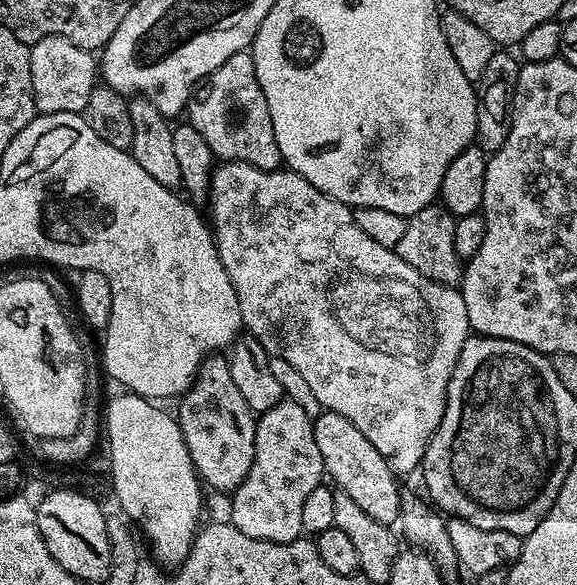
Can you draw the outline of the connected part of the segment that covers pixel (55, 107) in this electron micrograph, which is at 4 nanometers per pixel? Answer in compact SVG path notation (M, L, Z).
M59 35L44 37L30 47L30 72L34 106L43 115L48 113L77 115L85 112L88 97L92 97L92 89L100 75L95 56L91 52L72 45L72 41Z

